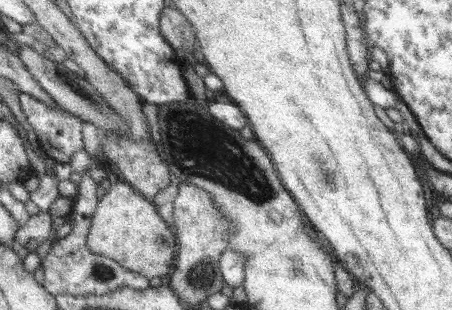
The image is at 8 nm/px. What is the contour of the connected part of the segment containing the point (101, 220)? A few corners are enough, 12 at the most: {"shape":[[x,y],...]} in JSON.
{"shape":[[112,180],[88,245],[148,279],[167,275],[176,235],[155,205]]}

